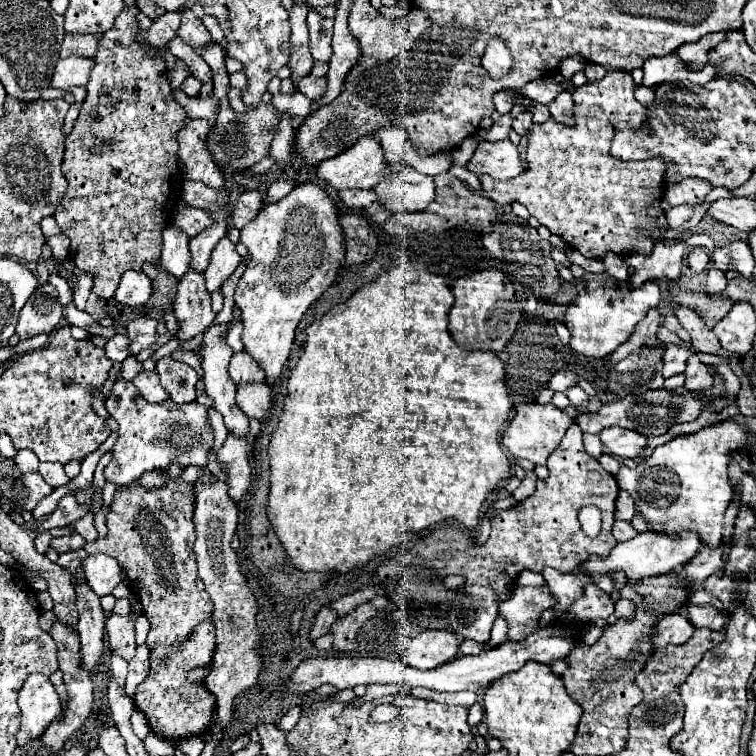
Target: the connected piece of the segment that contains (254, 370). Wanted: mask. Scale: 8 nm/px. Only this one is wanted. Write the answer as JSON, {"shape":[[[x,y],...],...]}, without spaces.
{"shape":[[[235,353],[229,363],[229,377],[239,387],[243,383],[263,383],[265,375],[247,353]]]}

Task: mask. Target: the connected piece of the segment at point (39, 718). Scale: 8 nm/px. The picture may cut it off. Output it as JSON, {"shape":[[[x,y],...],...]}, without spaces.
{"shape":[[[33,673],[25,679],[19,691],[19,709],[21,717],[17,745],[23,747],[25,743],[39,739],[61,711],[61,699],[49,677]]]}

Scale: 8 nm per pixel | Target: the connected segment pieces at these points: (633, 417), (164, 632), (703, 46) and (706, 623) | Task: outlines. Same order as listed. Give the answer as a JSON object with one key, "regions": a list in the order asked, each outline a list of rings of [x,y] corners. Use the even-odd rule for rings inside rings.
{"regions":[[[[659,389],[659,391],[647,391],[643,395],[627,395],[625,399],[621,401],[615,401],[615,403],[605,403],[597,413],[581,413],[575,423],[581,427],[583,433],[593,433],[597,435],[601,429],[605,427],[613,427],[613,425],[619,425],[623,429],[633,429],[633,431],[639,431],[643,435],[665,435],[667,429],[673,425],[673,423],[683,423],[683,421],[693,421],[699,417],[701,413],[701,407],[707,405],[709,399],[687,399],[687,397],[675,397],[671,393],[667,393],[665,389]]],[[[183,467],[163,469],[171,475],[171,483],[161,489],[143,489],[137,485],[121,487],[115,493],[107,515],[109,533],[103,539],[85,545],[89,553],[105,553],[115,557],[125,569],[133,595],[143,605],[143,615],[151,621],[147,645],[171,645],[183,641],[203,619],[211,617],[211,601],[205,585],[193,573],[193,485],[179,483],[177,475]]],[[[711,33],[695,43],[685,43],[679,47],[679,51],[673,51],[677,57],[681,57],[689,69],[701,69],[703,61],[707,61],[707,51],[713,49],[721,39],[725,39],[725,33]]],[[[689,605],[687,619],[693,627],[707,627],[713,631],[721,631],[725,627],[725,615],[713,605]]]]}

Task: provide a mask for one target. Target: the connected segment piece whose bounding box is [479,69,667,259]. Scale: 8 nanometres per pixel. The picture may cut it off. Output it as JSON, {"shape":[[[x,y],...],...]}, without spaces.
{"shape":[[[611,71],[601,81],[585,83],[573,91],[573,119],[575,125],[555,123],[549,119],[545,123],[533,123],[527,139],[527,169],[507,181],[497,181],[493,177],[479,177],[487,197],[495,203],[505,205],[519,201],[529,209],[529,213],[545,225],[553,235],[561,237],[567,247],[579,251],[587,259],[603,259],[605,253],[613,251],[617,255],[651,255],[661,235],[667,231],[667,217],[661,209],[661,197],[665,189],[665,159],[653,157],[645,161],[619,161],[609,153],[609,141],[615,131],[621,129],[641,129],[647,121],[647,107],[635,99],[635,81],[629,71]]]}

